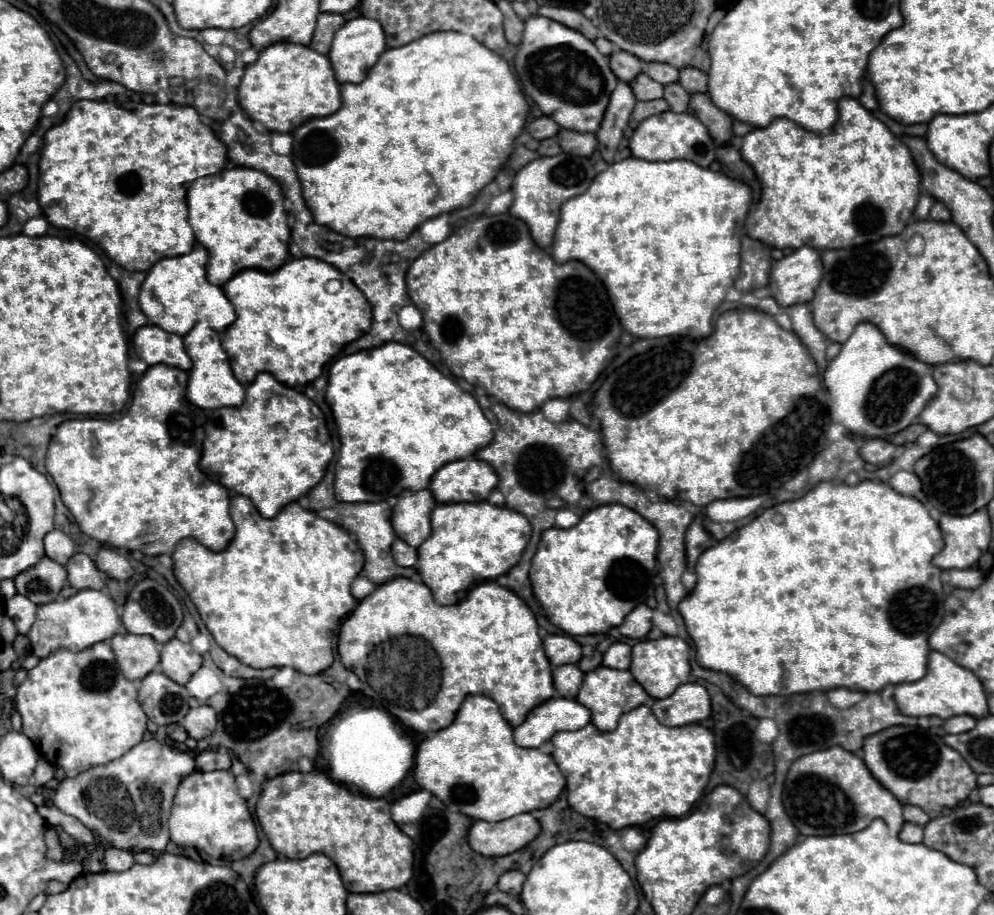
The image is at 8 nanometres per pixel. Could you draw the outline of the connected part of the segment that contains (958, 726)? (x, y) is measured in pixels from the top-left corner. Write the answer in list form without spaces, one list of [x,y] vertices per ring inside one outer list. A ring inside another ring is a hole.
[[[953,716],[953,718],[947,718],[943,728],[947,734],[961,734],[961,732],[969,732],[973,730],[977,724],[977,718],[973,716]]]

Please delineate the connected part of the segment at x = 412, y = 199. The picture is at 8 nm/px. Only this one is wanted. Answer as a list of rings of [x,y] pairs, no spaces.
[[[433,32],[427,34],[419,40],[413,40],[405,46],[399,48],[387,48],[377,64],[369,70],[367,78],[361,84],[341,84],[341,98],[343,106],[325,118],[311,118],[305,124],[301,124],[293,132],[293,164],[297,168],[301,188],[303,188],[303,198],[313,212],[313,218],[317,224],[327,226],[339,234],[345,234],[349,238],[381,238],[381,240],[405,240],[415,228],[419,228],[425,220],[435,218],[445,212],[453,212],[457,208],[467,208],[475,202],[477,194],[497,176],[497,172],[505,166],[509,160],[511,148],[515,144],[515,138],[521,134],[525,120],[527,120],[527,110],[529,104],[525,100],[525,94],[516,79],[514,72],[503,56],[497,52],[485,48],[473,36],[461,34],[461,32]]]

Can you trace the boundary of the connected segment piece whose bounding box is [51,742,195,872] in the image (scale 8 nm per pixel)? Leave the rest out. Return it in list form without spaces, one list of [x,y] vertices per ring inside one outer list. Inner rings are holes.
[[[145,742],[133,746],[125,756],[111,760],[103,766],[93,766],[81,776],[65,778],[53,792],[53,806],[61,812],[79,818],[87,828],[99,834],[103,846],[95,852],[87,852],[77,846],[75,860],[79,860],[85,872],[101,872],[103,848],[115,846],[123,850],[149,850],[163,852],[169,842],[169,812],[179,782],[195,770],[195,756],[191,752],[173,750],[167,744]]]

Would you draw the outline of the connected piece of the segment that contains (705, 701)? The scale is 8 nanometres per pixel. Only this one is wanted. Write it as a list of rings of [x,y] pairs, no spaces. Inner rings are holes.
[[[687,682],[681,684],[671,696],[655,700],[651,710],[665,726],[685,726],[709,718],[711,698],[705,686]]]

